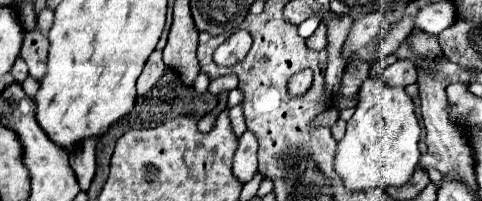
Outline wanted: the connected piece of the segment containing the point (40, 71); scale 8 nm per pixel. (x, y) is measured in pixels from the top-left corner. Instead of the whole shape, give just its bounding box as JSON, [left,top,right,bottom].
[20,30,48,80]

